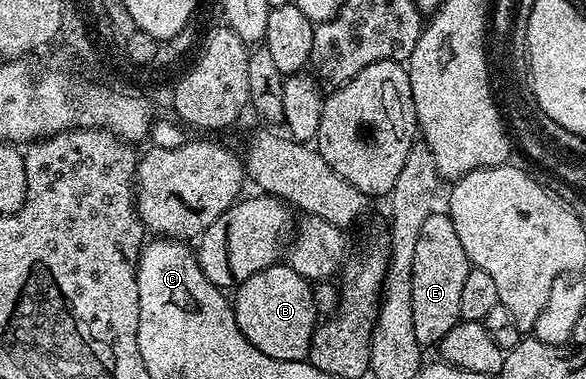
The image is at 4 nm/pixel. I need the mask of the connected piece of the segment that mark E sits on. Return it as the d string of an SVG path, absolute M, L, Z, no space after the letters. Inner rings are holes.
M435 211L427 215L419 230L419 243L415 243L415 263L411 271L411 323L415 327L415 339L419 339L422 347L440 346L443 335L461 320L459 302L470 268L469 256L463 251L463 243L459 243L455 223L451 223L448 212Z

